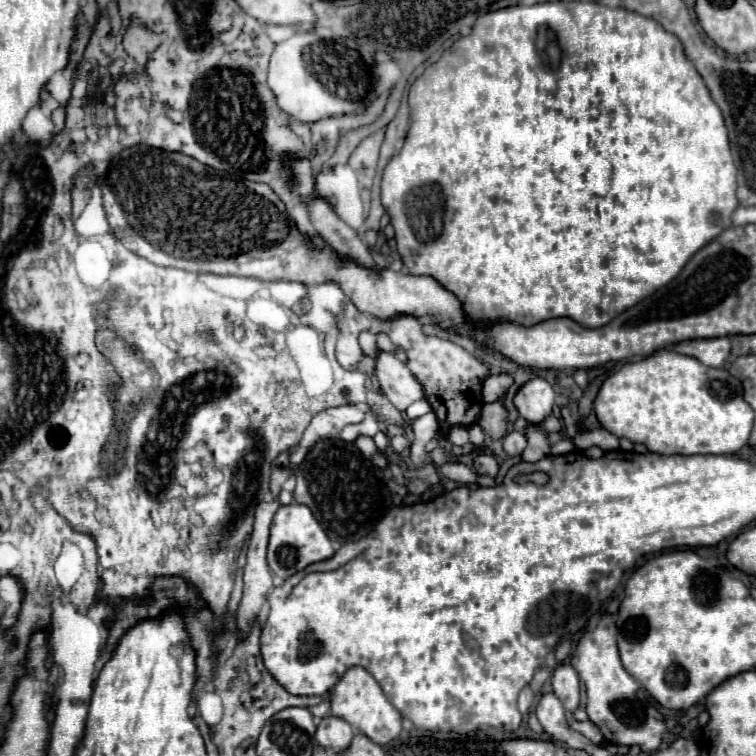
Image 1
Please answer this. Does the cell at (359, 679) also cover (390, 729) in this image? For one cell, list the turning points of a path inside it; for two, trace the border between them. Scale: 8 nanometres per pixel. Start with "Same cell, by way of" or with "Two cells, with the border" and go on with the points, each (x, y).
Same cell, by way of (369, 679), (385, 713)

